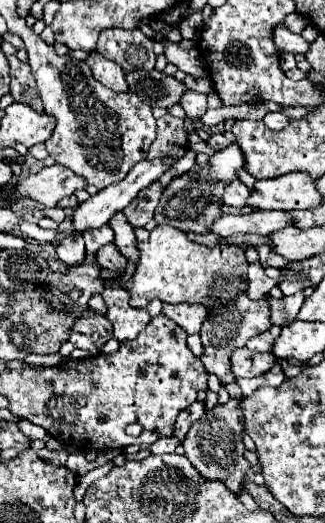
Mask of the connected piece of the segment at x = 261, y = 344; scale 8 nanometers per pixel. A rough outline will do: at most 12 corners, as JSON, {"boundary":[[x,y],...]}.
{"boundary":[[281,327],[249,339],[247,347],[255,353],[271,353]]}

